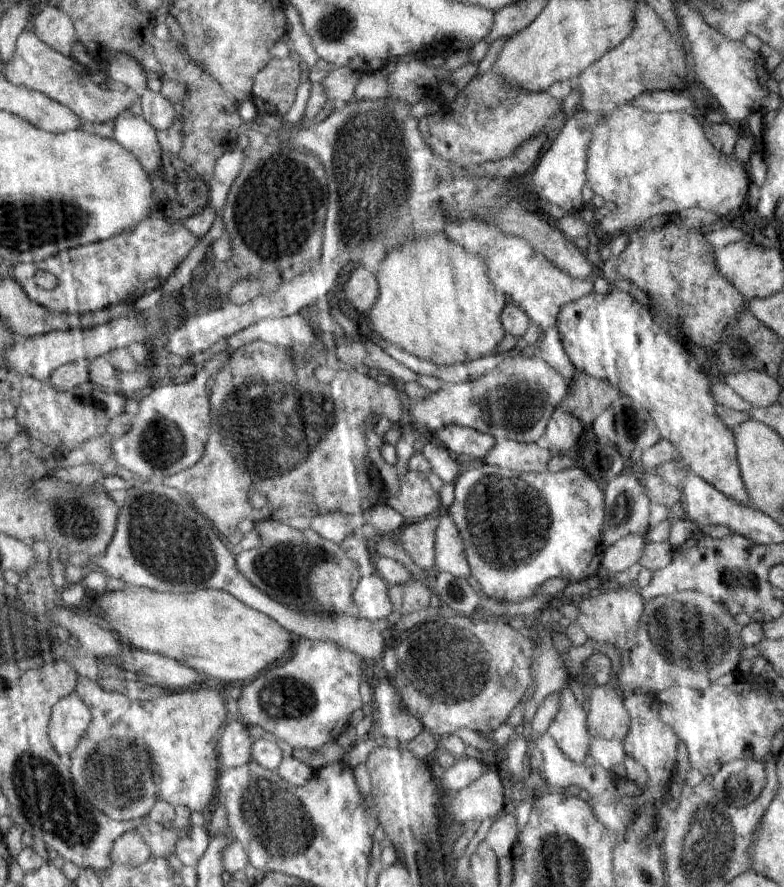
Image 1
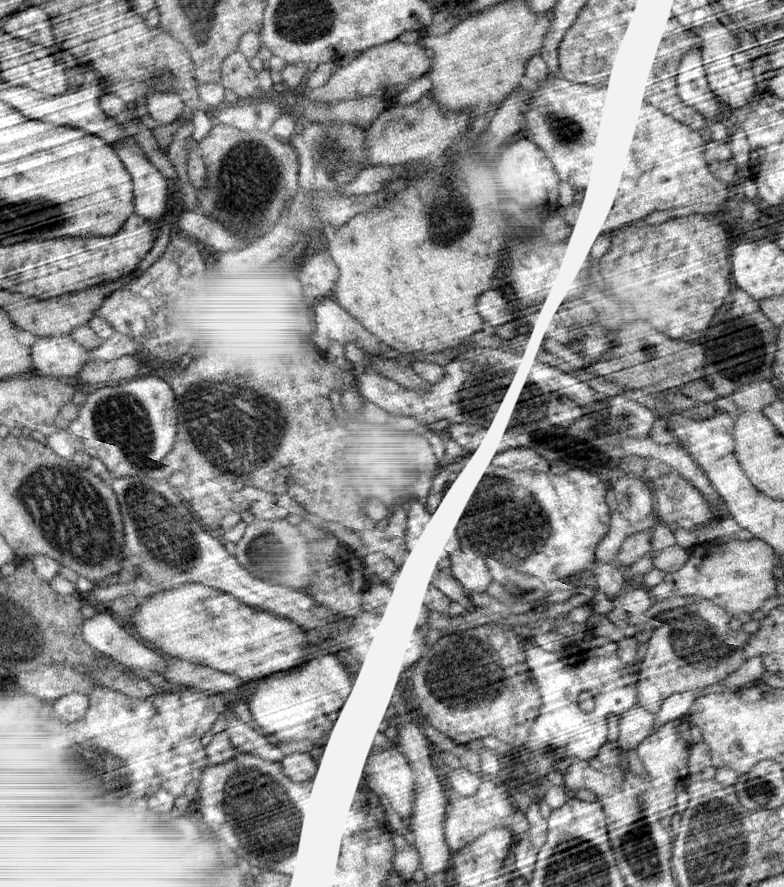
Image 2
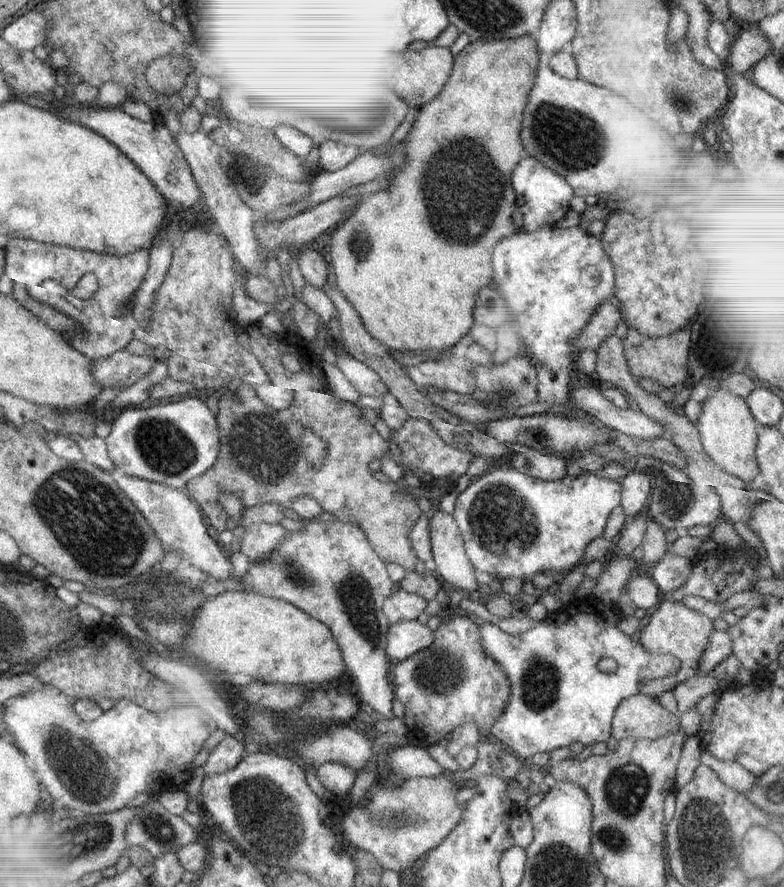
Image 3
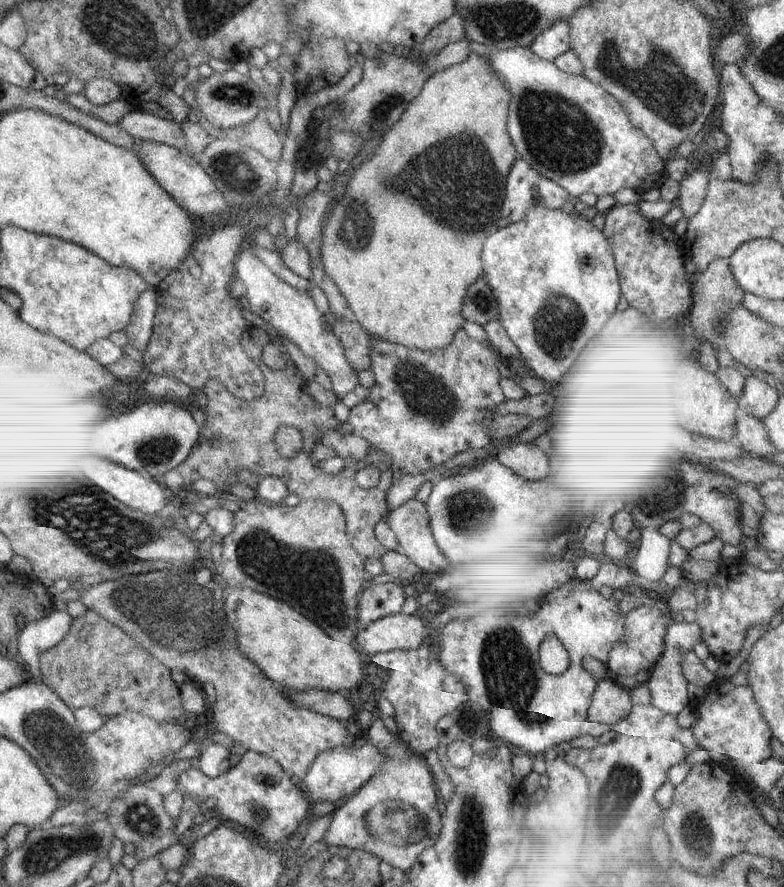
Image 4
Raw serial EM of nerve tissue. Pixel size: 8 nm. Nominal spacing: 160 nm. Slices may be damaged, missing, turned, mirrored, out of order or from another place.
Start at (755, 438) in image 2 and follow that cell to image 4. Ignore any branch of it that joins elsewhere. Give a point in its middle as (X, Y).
(702, 406)

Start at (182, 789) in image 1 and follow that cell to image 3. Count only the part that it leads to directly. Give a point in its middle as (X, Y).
(95, 767)

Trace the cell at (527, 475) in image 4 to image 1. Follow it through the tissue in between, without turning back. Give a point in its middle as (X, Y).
(516, 456)

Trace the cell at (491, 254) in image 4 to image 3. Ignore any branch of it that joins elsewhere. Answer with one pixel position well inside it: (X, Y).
(554, 280)

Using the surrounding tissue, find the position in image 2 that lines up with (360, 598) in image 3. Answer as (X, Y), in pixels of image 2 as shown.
(346, 592)

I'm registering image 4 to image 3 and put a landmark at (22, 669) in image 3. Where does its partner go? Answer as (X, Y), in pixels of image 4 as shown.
(24, 669)

